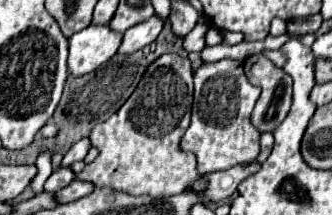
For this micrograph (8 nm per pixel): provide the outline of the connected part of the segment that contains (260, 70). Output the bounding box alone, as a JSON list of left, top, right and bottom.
[243,53,293,133]

